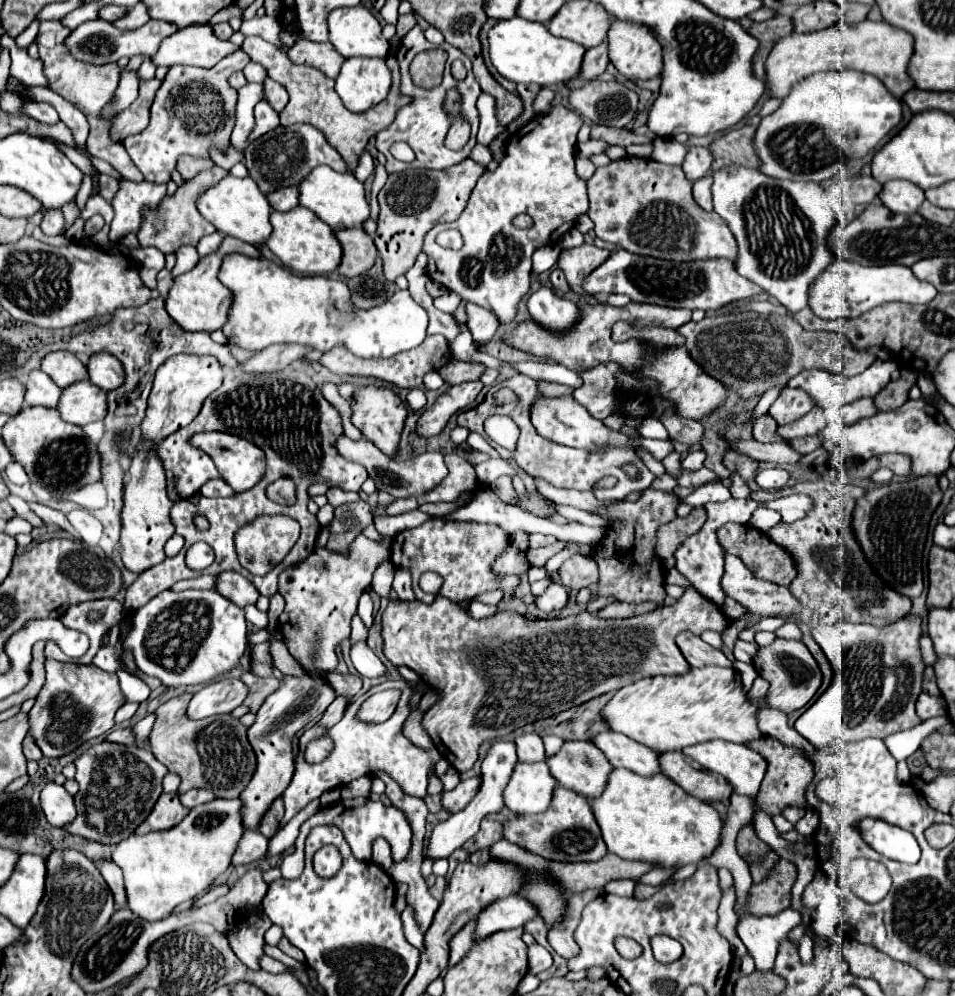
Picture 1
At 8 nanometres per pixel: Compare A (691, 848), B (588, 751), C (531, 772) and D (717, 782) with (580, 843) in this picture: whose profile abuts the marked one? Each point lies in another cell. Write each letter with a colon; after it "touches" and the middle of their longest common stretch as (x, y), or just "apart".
A: touches (599, 826)
B: touches (574, 791)
C: touches (544, 810)
D: apart

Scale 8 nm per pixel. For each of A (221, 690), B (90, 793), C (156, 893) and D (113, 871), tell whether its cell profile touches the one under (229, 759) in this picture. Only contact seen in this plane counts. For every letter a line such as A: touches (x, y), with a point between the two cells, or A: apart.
A: touches (205, 717)
B: touches (159, 760)
C: touches (226, 798)
D: apart

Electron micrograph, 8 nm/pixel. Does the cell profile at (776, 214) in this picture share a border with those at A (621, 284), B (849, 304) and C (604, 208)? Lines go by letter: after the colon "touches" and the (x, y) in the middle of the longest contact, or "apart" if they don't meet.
A: touches (747, 278)
B: touches (816, 278)
C: touches (730, 231)

